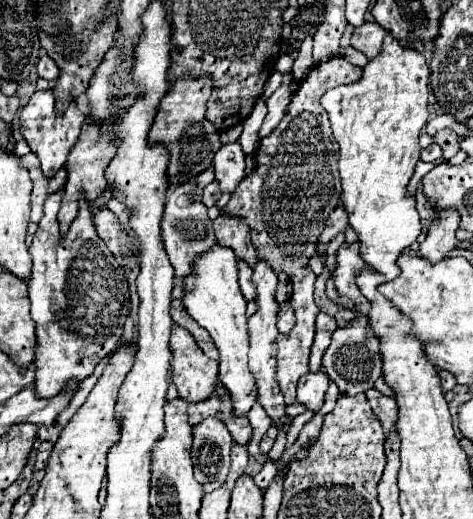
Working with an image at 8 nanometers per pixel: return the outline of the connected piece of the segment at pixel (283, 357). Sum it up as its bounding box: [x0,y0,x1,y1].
[224,56,362,404]

